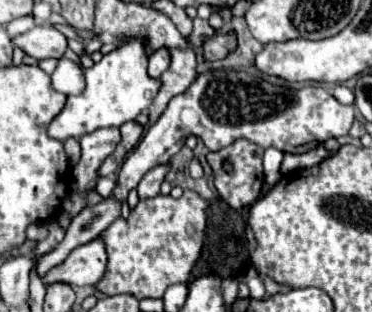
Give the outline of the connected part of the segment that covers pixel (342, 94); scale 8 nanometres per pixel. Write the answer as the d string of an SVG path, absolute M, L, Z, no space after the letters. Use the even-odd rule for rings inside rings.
M337 85L337 87L335 87L333 97L335 97L339 103L345 103L345 105L353 105L353 103L355 103L353 91L347 89L347 87L343 87L343 85Z

